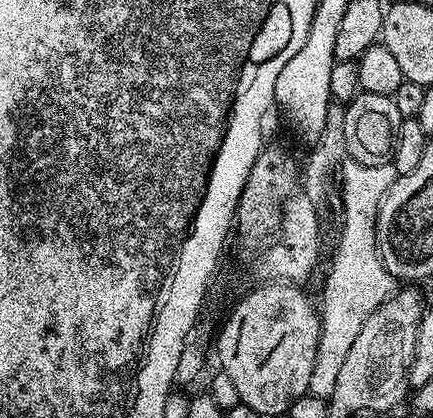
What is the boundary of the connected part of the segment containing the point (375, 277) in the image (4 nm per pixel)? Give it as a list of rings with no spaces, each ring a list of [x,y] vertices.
[[[350,158],[344,159],[342,164],[338,172],[340,171],[339,176],[343,179],[343,225],[339,228],[339,241],[335,244],[335,253],[331,256],[327,277],[323,280],[319,345],[311,379],[311,388],[315,390],[329,390],[334,386],[337,382],[337,373],[340,372],[341,365],[353,347],[357,334],[361,334],[361,326],[365,326],[369,314],[373,314],[373,310],[377,310],[377,306],[384,304],[397,290],[397,281],[389,274],[377,246],[377,214],[385,194],[395,181],[395,165],[388,162],[381,166],[361,166],[361,162]]]

